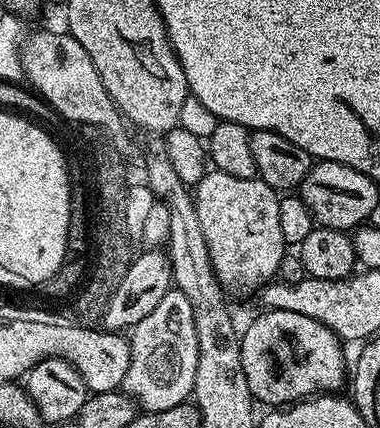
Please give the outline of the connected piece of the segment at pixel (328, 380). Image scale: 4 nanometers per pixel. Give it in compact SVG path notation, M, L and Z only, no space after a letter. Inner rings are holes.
M270 308L262 311L260 318L255 318L241 334L241 364L245 368L245 376L249 380L251 397L256 403L264 402L267 408L283 408L324 392L339 392L343 386L343 350L340 339L332 330L324 330L317 320L309 320L309 316L301 316L301 312L285 312Z

